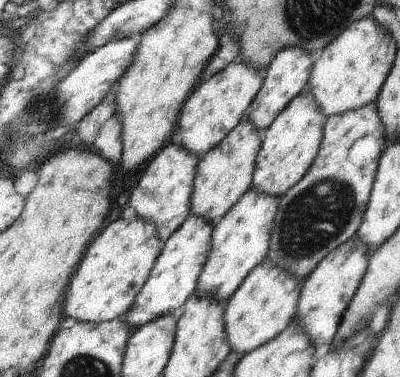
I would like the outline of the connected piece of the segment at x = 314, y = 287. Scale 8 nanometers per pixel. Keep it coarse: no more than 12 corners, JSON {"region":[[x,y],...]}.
{"region":[[354,235],[303,282],[297,319],[332,345],[366,271]]}

